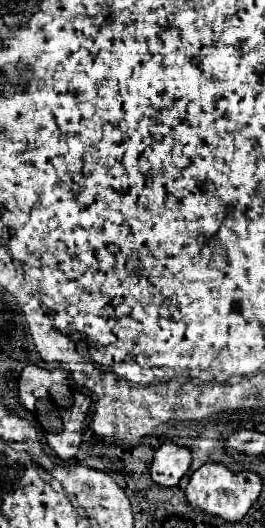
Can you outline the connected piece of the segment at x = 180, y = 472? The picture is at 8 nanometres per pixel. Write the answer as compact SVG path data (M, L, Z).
M166 441L154 455L150 477L162 487L176 487L190 469L190 451Z

